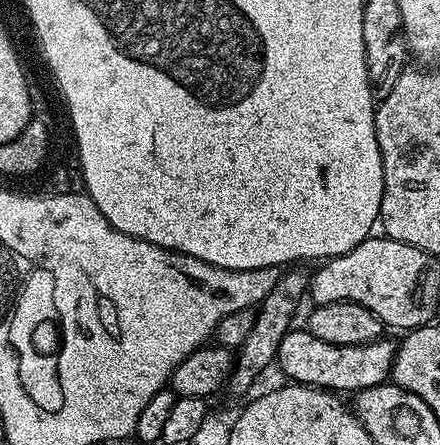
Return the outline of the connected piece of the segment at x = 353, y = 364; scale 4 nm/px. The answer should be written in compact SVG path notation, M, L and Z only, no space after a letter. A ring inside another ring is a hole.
M291 329L279 341L276 366L286 375L286 380L306 387L319 387L323 391L356 393L386 382L393 369L394 340L382 337L363 345L327 345L307 329Z

